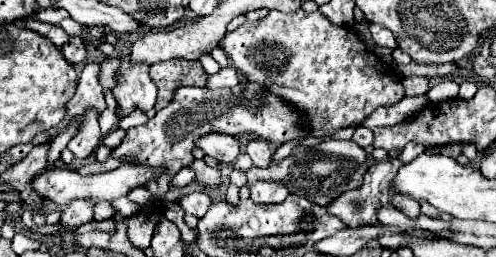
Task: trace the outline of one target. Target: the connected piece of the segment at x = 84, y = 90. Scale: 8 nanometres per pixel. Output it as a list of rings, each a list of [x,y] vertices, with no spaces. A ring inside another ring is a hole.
[[[92,62],[92,64],[86,64],[82,74],[80,74],[80,80],[78,80],[78,88],[76,88],[76,94],[72,96],[72,100],[66,104],[66,122],[72,118],[72,116],[82,116],[88,108],[96,108],[96,110],[104,110],[106,108],[106,102],[104,102],[104,96],[102,96],[102,86],[100,86],[100,80],[98,80],[98,74],[100,74],[100,64]]]

